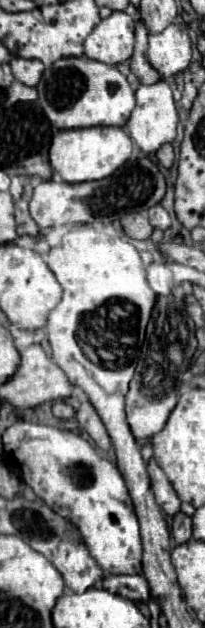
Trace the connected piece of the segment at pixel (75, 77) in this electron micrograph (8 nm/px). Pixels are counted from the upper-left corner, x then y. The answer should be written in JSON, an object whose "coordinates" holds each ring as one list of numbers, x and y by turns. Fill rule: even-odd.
{"coordinates":[[62,58,44,70,38,86,38,104,58,130,93,126,124,126,136,106,134,88,118,68,90,58]]}

